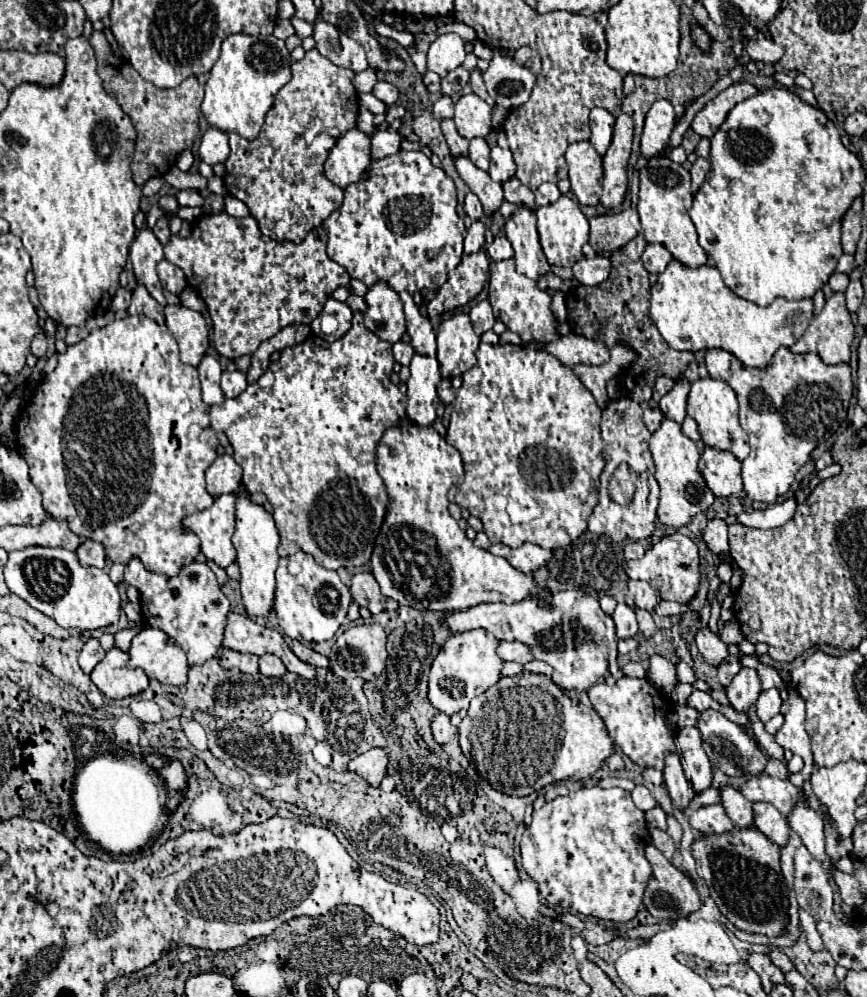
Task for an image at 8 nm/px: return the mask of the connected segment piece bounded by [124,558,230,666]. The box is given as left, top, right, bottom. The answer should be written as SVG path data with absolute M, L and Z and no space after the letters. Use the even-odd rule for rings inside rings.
M132 558L124 570L124 582L140 592L144 622L164 630L188 656L188 664L202 664L218 654L224 638L224 622L228 620L230 602L220 590L214 572L206 564L192 562L176 576L156 574L144 568L138 558Z

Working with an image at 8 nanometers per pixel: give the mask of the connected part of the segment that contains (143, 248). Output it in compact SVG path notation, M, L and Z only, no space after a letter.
M148 228L140 230L130 246L130 260L134 266L134 276L140 284L146 286L146 290L152 294L154 300L158 300L158 304L166 306L166 304L174 302L174 296L162 288L158 274L156 274L156 264L162 258L164 258L162 244L152 234L152 230L148 230Z

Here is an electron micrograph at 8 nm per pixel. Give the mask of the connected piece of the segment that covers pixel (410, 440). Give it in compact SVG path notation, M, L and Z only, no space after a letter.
M404 418L400 424L384 430L376 446L376 468L384 480L388 492L388 514L382 522L376 546L370 558L372 574L378 580L382 594L396 600L400 606L410 606L418 610L466 610L480 602L518 602L536 594L536 584L530 576L512 568L504 558L492 556L490 552L474 546L466 538L466 532L450 516L448 490L460 482L464 476L460 452L450 446L434 428L418 426Z

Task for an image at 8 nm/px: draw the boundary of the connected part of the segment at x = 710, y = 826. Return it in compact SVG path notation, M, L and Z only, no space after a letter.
M712 804L712 806L702 806L698 812L692 812L688 816L688 822L692 828L704 832L704 834L720 834L720 832L730 832L734 828L732 820L724 812L722 804Z

